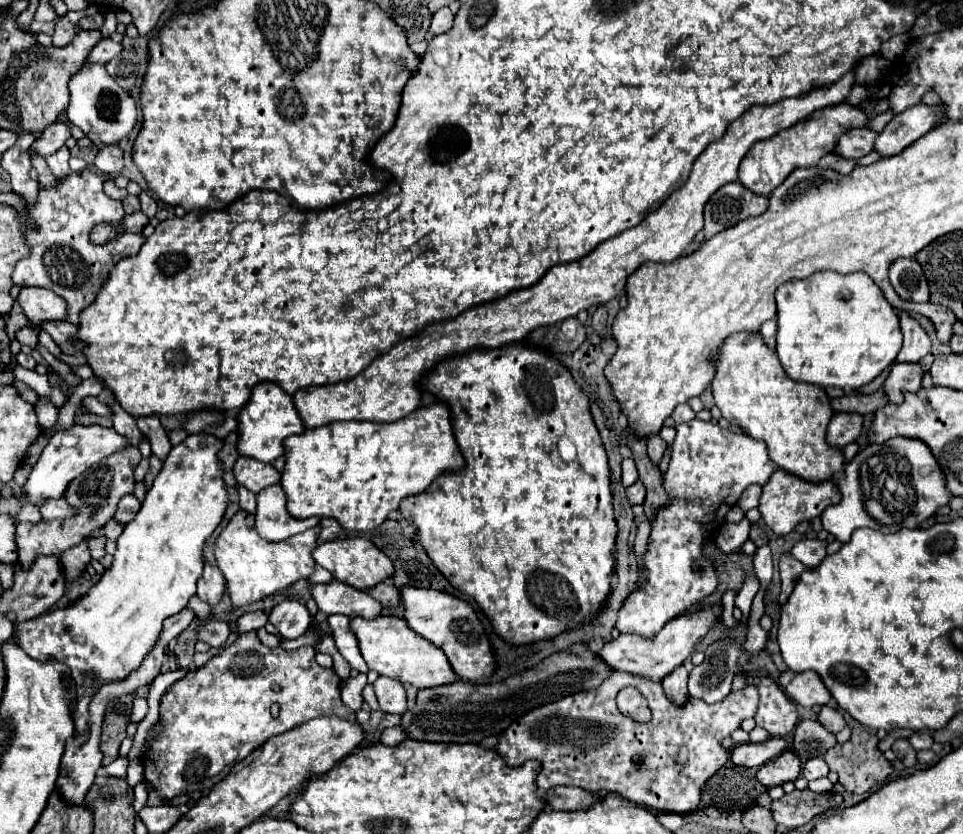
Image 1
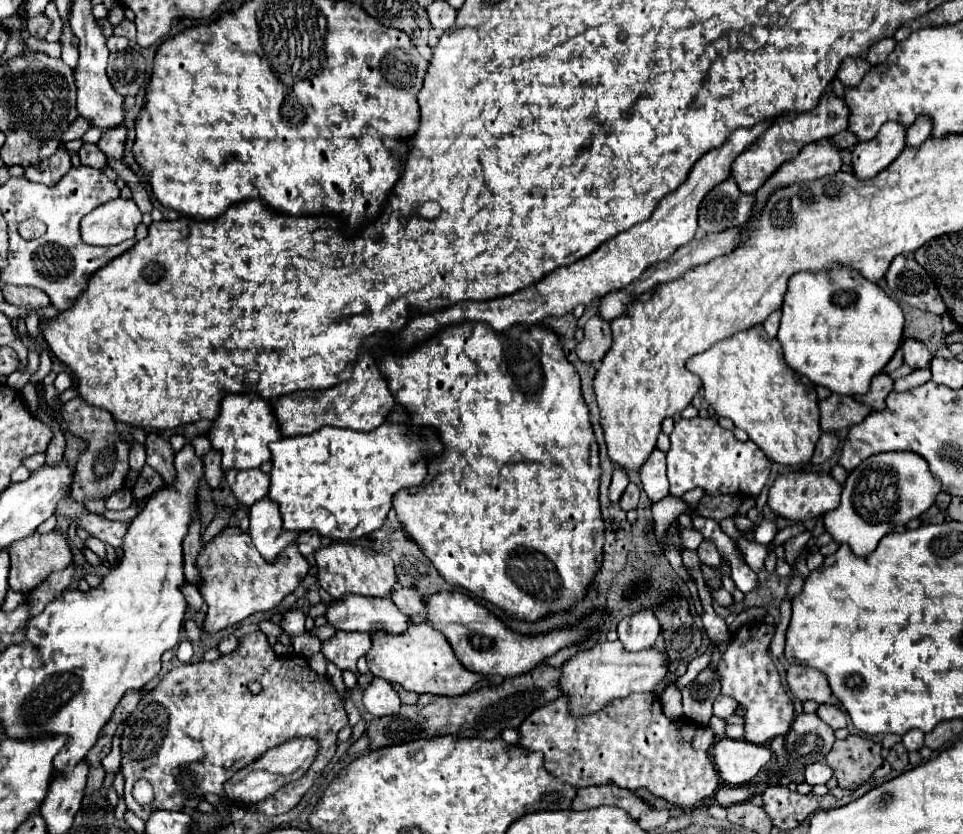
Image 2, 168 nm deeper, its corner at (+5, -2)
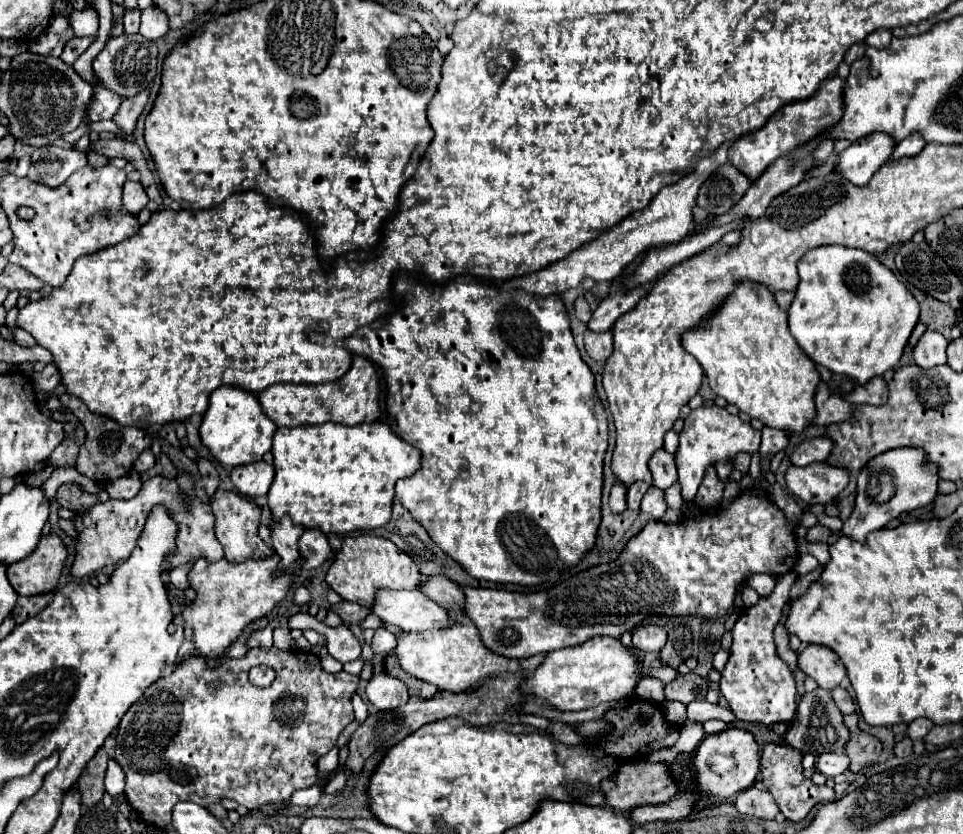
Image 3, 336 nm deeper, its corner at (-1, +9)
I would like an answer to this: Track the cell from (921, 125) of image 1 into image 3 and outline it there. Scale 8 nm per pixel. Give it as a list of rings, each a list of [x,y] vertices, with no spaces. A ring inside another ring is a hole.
[[[885,132],[865,136],[839,154],[839,164],[835,170],[853,184],[865,186],[871,176],[889,160],[895,146],[897,142]]]

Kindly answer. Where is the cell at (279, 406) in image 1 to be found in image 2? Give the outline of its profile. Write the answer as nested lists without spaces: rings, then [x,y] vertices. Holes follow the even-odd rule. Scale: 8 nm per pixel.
[[[233,393],[225,395],[221,401],[219,417],[213,421],[207,439],[211,441],[211,447],[221,453],[221,469],[255,469],[261,463],[271,459],[269,443],[281,439],[281,433],[277,429],[277,419],[271,411],[269,401],[259,397],[257,393]]]

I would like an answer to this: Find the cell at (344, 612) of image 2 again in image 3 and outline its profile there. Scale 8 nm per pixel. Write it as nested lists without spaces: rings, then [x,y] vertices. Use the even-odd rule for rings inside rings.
[[[379,590],[375,592],[375,602],[369,612],[407,632],[449,626],[445,608],[427,600],[419,590]]]

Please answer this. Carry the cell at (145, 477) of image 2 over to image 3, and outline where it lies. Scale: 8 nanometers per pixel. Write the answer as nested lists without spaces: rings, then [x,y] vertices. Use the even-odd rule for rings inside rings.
[[[161,454],[161,456],[157,458],[155,466],[153,466],[151,470],[147,470],[147,472],[141,474],[141,480],[145,482],[145,480],[149,480],[149,478],[155,476],[155,474],[163,474],[163,476],[167,476],[167,478],[175,478],[175,476],[177,476],[177,470],[175,470],[173,462],[167,458],[167,454]]]

